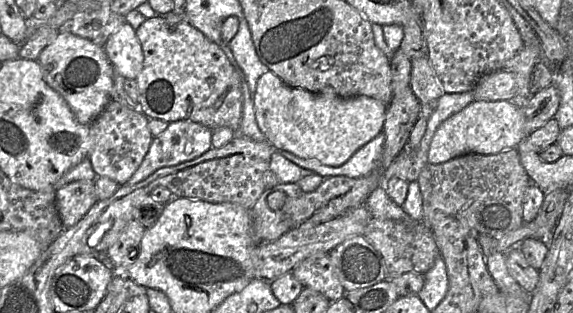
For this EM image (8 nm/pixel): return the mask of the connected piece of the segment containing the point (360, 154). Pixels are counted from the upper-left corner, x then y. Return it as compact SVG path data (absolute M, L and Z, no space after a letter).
M382 131L370 142L358 149L348 161L337 167L326 166L316 159L300 158L284 150L276 151L297 166L311 170L323 178L334 176L358 178L369 175L378 168L383 153L384 143L385 135Z

